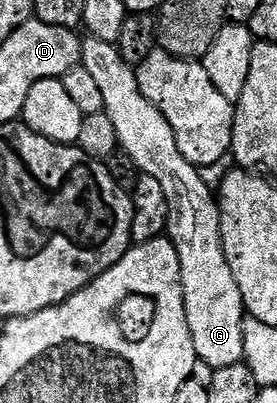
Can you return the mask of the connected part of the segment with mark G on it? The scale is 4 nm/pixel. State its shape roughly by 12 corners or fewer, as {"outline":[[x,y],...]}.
{"outline":[[86,38],[120,150],[163,181],[198,360],[245,359],[223,211],[114,44]]}

